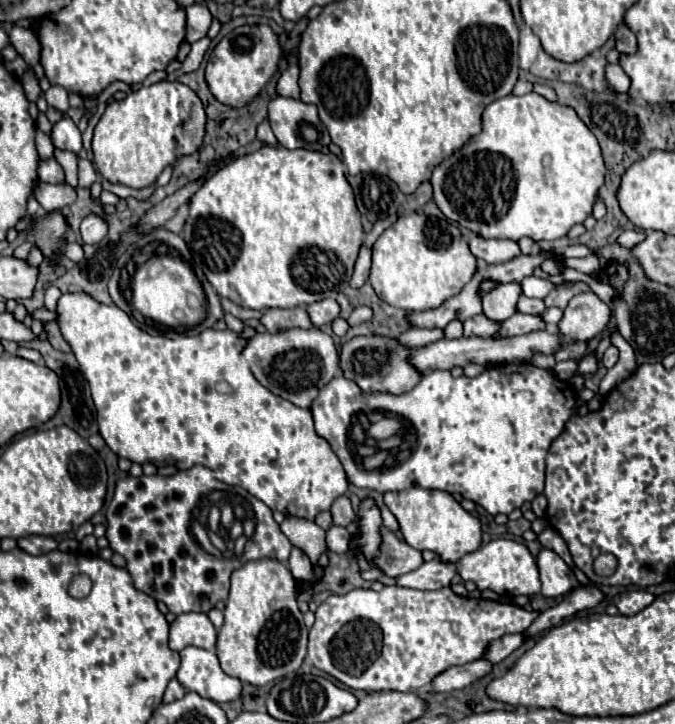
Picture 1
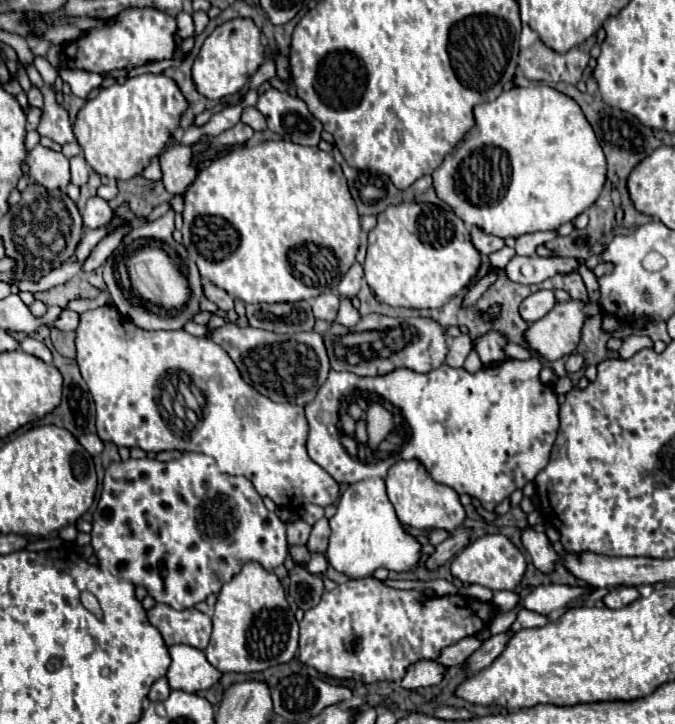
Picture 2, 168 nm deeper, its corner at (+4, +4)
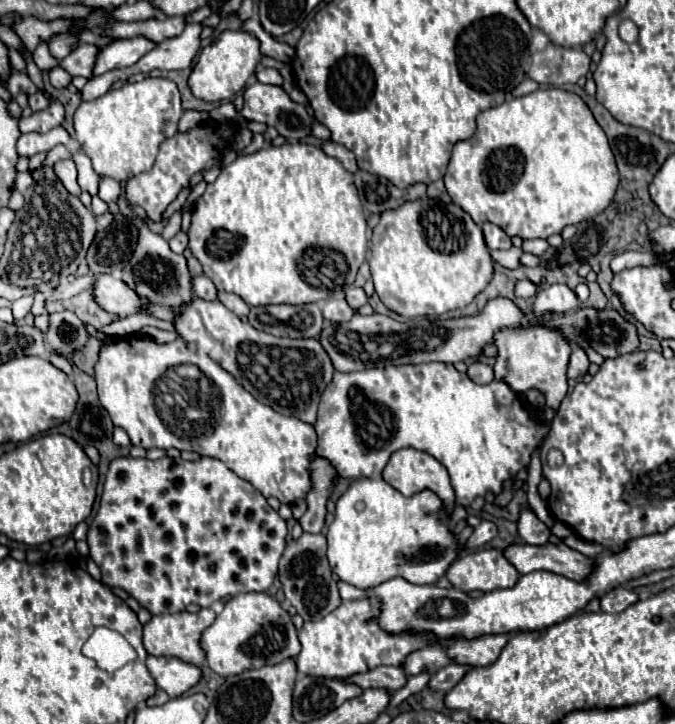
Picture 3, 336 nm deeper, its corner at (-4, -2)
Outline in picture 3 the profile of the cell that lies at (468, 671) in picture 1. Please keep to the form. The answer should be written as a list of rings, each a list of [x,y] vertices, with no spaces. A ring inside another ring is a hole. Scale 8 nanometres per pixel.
[[[375,667],[373,671],[365,671],[365,675],[351,675],[349,679],[343,679],[347,683],[355,683],[363,689],[367,687],[385,687],[389,691],[397,691],[405,685],[407,677],[401,667]]]

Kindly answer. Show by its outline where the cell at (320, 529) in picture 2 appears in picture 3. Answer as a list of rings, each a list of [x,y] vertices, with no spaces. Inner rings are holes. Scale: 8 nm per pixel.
[[[303,533],[299,539],[289,539],[279,561],[279,581],[283,585],[285,599],[297,609],[303,621],[319,621],[337,609],[343,599],[339,597],[337,583],[331,579],[331,567],[327,563],[327,543],[323,533]]]

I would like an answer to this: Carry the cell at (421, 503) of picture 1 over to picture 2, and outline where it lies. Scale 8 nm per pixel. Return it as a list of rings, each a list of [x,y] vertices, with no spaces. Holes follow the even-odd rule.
[[[399,461],[389,469],[389,475],[385,479],[387,483],[387,495],[389,501],[395,507],[395,513],[399,517],[401,523],[407,523],[415,529],[423,529],[423,531],[433,531],[433,529],[445,529],[451,535],[455,533],[455,529],[459,529],[465,521],[465,509],[459,501],[459,495],[447,487],[447,485],[439,485],[435,483],[425,467],[419,461]]]

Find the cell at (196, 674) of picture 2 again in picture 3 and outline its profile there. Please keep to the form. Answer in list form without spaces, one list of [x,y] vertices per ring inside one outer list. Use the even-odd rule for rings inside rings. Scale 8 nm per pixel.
[[[147,657],[147,669],[153,675],[159,689],[163,689],[169,697],[177,697],[189,687],[193,687],[199,677],[201,669],[189,663],[183,663],[177,657]]]

